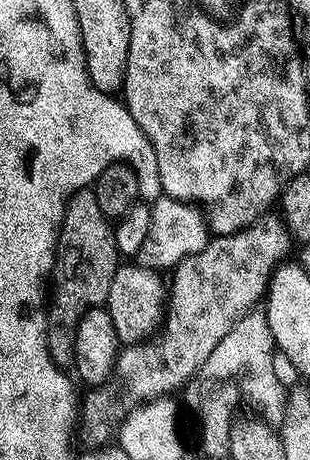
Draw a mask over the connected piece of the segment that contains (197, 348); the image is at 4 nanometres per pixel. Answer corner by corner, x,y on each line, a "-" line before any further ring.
264,215
259,218
259,220
254,221
252,225
249,227
245,227
241,231
237,231
236,233
230,233
229,235
225,235
224,237
220,237
218,235
212,236
210,240
208,240
207,246
200,251
197,255
189,255
181,262
179,265
176,265
173,272
169,277
169,288
165,293
165,312
163,315
163,319
161,322
161,333
163,331
163,338
160,341
155,341
156,339
144,339
141,341
137,341
134,343
127,343
120,348
119,358
115,360
115,370
111,372
111,377
108,381
103,382
102,385
96,385
94,387
88,388
86,390
87,394
82,394
81,397
81,429
83,425
83,429
87,432
87,437
91,441
105,441
101,443
107,443
107,441
111,437
111,429
118,430
120,426
126,422
127,418
131,416
132,413
136,412
140,407
154,402
156,399
163,399
166,393
175,393
182,390
186,387
191,380
195,379
199,373
199,369
205,363
206,359
208,359
209,355
212,354
213,349
217,347
218,343
221,342
221,339
224,339
225,335
229,334
229,331
233,330
234,324
237,323
242,317
249,312
251,309
256,308
264,300
267,284
271,281
272,274
275,273
275,270
279,268
280,265
284,264
287,252
290,251
291,245
293,246
293,239
291,235
287,232
287,228
283,223
275,216
275,218
271,217
272,215

